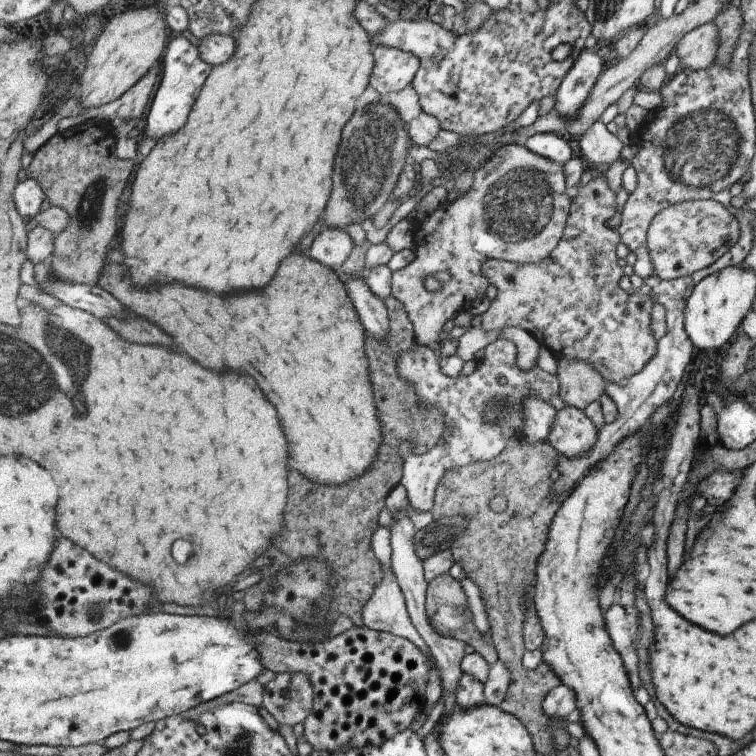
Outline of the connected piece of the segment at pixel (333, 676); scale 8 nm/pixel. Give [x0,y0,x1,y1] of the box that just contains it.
[257,626,431,752]

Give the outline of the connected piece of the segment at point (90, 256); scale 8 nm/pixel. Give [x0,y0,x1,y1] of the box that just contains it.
[25,120,135,286]

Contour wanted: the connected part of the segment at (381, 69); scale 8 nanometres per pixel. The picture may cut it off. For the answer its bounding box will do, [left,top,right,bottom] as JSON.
[371,44,423,98]

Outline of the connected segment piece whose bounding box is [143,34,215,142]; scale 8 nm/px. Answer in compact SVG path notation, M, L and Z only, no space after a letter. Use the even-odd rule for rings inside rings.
M177 34L171 40L165 62L161 66L163 80L161 80L161 86L155 94L143 138L157 138L157 142L161 142L163 138L169 138L167 134L173 134L173 132L181 130L185 126L185 122L187 122L187 118L189 118L189 114L191 114L191 110L193 110L203 86L205 86L205 82L211 78L213 68L215 68L213 64L209 64L201 58L199 46L189 42L185 36Z

